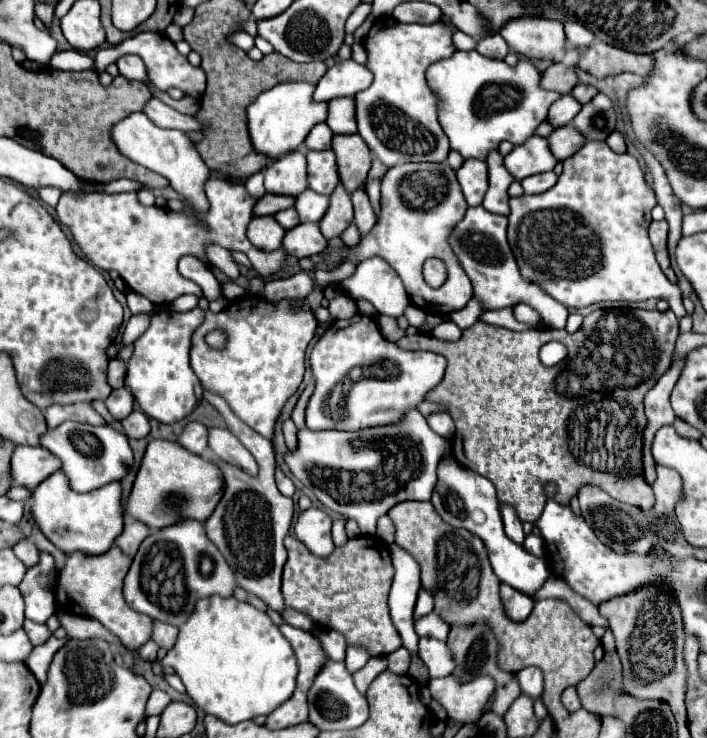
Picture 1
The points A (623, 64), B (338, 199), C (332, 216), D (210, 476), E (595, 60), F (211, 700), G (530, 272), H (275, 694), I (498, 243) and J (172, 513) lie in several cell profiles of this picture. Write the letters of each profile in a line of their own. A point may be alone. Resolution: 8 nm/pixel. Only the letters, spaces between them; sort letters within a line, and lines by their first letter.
A E
B C
D J
F H
G
I

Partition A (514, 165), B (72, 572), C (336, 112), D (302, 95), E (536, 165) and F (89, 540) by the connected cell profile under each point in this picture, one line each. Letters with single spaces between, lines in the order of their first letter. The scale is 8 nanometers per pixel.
A E
B
C
D
F

